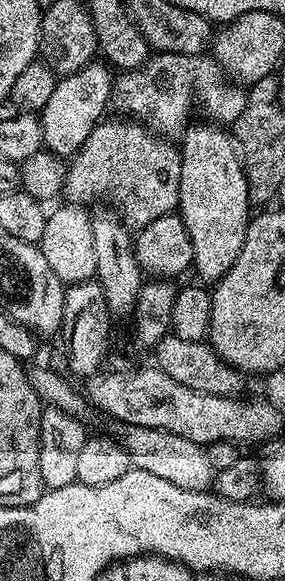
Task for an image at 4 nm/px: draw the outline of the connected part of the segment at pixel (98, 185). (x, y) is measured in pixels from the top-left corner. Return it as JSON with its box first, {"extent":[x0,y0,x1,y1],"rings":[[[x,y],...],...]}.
{"extent":[63,119,182,227],"rings":[[[109,119],[101,120],[99,125],[94,127],[94,131],[90,131],[90,135],[86,139],[86,143],[82,143],[80,152],[75,157],[71,158],[70,164],[67,166],[64,175],[63,196],[72,203],[89,203],[88,201],[96,201],[99,197],[109,197],[113,201],[115,212],[119,214],[125,225],[129,227],[143,227],[149,225],[154,219],[158,219],[162,215],[173,212],[180,203],[180,180],[182,179],[182,167],[180,166],[180,150],[175,144],[171,145],[171,140],[165,139],[163,136],[157,135],[139,121],[124,119],[120,121],[108,121]]]}

